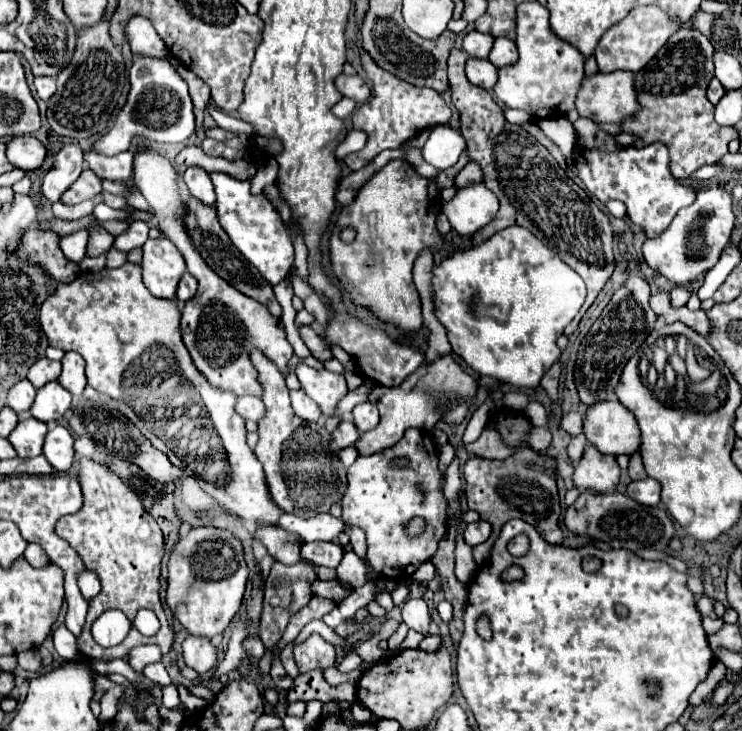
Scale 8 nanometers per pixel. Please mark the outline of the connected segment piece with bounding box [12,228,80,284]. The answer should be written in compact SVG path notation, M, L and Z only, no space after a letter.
M26 230L22 234L22 242L18 244L18 250L12 250L12 254L34 268L40 268L46 278L52 278L54 282L72 282L80 268L78 264L72 264L68 258L64 258L62 250L58 248L58 234L54 232L42 232L42 230Z

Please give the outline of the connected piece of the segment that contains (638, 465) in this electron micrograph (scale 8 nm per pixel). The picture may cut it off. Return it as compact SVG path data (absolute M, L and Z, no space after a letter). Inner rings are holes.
M638 452L630 456L628 472L630 472L630 478L632 478L632 480L642 480L642 478L646 478L646 472L644 472L644 466L642 466L642 458L640 458Z

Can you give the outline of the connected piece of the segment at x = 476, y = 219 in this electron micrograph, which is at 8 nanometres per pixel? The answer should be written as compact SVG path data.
M482 182L458 188L456 194L444 202L444 214L448 216L448 222L462 236L474 234L486 226L496 212L498 198Z

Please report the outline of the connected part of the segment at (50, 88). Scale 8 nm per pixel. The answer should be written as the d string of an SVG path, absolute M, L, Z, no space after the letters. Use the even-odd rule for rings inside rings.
M34 78L34 86L36 86L36 92L42 100L48 100L54 92L56 92L56 78Z

